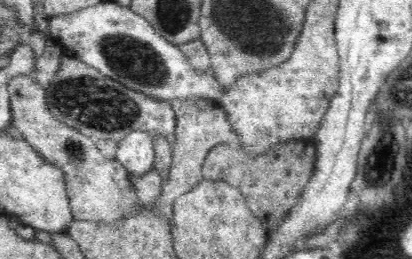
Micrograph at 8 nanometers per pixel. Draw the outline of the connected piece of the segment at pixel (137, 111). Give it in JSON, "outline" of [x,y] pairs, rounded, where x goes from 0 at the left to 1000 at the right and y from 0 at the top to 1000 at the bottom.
{"outline":[[[148,212],[143,274],[138,274],[133,305],[114,328],[109,375],[124,440],[141,467],[228,541],[272,537],[289,548],[318,506],[354,506],[371,525],[376,514],[410,521],[410,514],[422,514],[427,498],[425,432],[420,432],[410,390],[381,390],[369,375],[357,375],[352,359],[337,359],[335,347],[313,344],[296,320],[250,290],[238,266],[216,259],[192,224],[167,212]]]}

